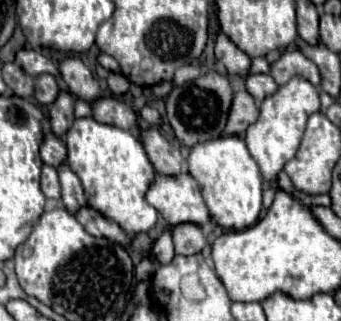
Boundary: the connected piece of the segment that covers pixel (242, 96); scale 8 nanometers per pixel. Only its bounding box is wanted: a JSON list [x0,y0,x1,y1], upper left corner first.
[226,91,260,137]

